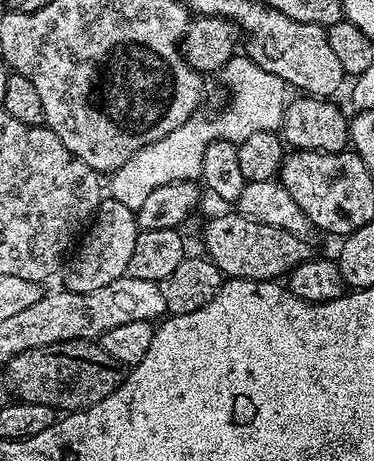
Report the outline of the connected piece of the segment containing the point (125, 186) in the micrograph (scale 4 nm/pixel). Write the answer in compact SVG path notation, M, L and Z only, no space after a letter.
M246 54L232 56L226 66L227 72L228 88L232 91L228 105L213 120L207 120L203 114L197 115L191 122L183 124L166 138L158 138L158 142L150 142L150 146L142 146L142 150L138 150L138 154L134 154L130 162L122 162L122 166L111 173L109 180L112 181L109 184L107 181L106 184L112 198L133 210L138 209L142 206L142 202L146 202L147 196L153 190L158 190L158 186L181 184L184 180L199 181L202 174L202 154L206 154L206 146L210 146L210 142L229 140L231 144L238 145L240 141L249 138L252 134L257 134L259 131L276 132L283 125L284 112L288 108L290 99L290 89L282 82L282 78L278 78L278 74L266 74L266 70L262 70L262 66L255 64Z

